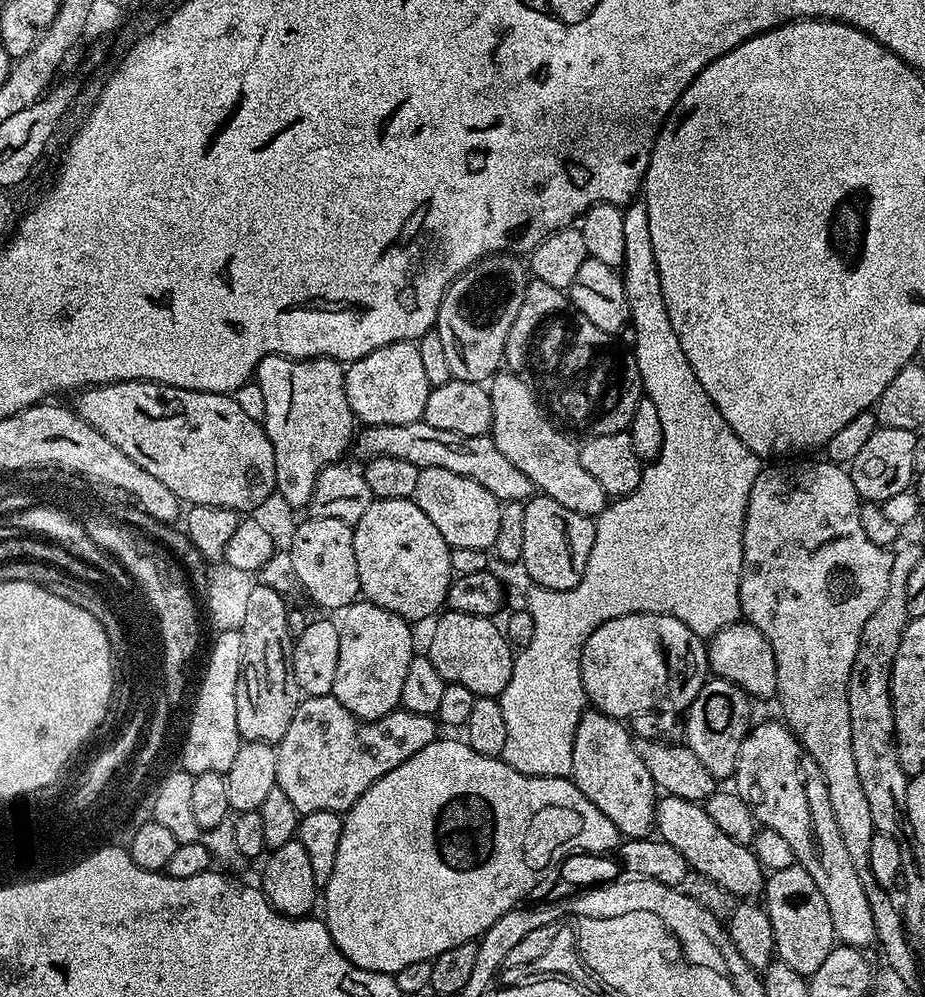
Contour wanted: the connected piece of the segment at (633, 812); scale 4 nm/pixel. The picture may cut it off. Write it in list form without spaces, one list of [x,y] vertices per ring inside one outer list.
[[[595,710],[582,713],[574,730],[570,778],[578,790],[582,790],[582,794],[586,794],[586,798],[590,798],[590,802],[610,818],[621,837],[642,840],[653,831],[658,789],[650,778],[650,770],[646,770],[642,758],[638,758],[631,731],[615,716]]]

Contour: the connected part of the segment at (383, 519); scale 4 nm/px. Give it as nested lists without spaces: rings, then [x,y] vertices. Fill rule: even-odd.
[[[373,499],[352,533],[354,562],[358,562],[363,599],[409,622],[424,620],[432,615],[435,617],[445,607],[448,588],[454,579],[450,566],[452,549],[446,538],[438,534],[434,522],[422,514],[415,499]]]

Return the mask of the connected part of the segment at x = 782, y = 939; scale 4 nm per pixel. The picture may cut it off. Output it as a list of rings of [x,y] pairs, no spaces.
[[[798,863],[771,873],[762,889],[762,903],[770,918],[778,959],[786,962],[790,970],[798,970],[806,978],[812,976],[826,962],[826,954],[838,944],[826,898],[822,898],[822,890],[818,890],[814,878]]]

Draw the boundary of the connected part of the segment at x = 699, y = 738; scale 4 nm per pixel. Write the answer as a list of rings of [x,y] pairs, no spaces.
[[[708,678],[702,690],[698,690],[694,702],[690,702],[686,709],[682,720],[683,743],[718,782],[724,782],[727,776],[729,779],[736,771],[738,750],[750,731],[748,719],[752,716],[752,707],[754,704],[748,693],[734,686],[734,682]]]

